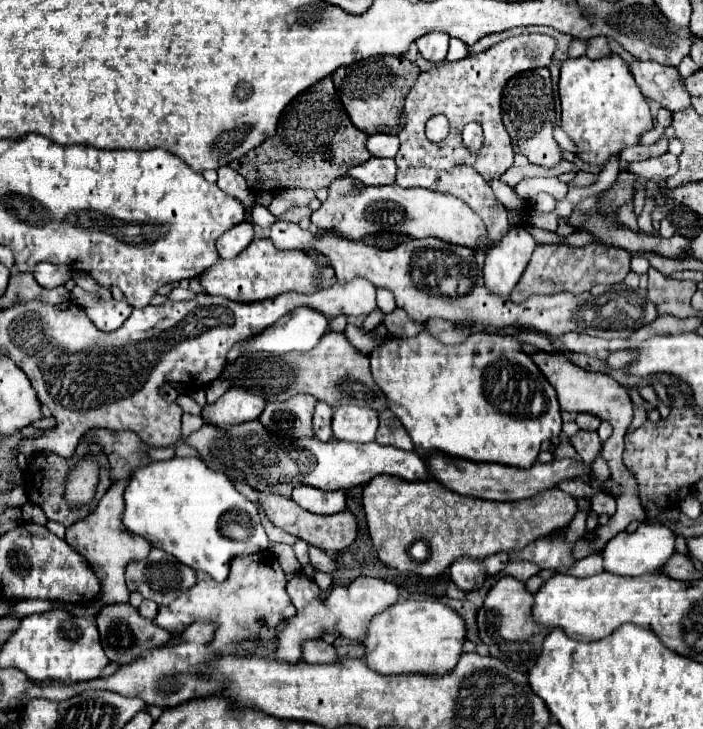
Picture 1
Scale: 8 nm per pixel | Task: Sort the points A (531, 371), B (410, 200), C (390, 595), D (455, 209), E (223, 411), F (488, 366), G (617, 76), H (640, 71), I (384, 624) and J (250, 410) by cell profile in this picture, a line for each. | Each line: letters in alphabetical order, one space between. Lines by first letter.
A F
B D
C
E J
G
H
I

